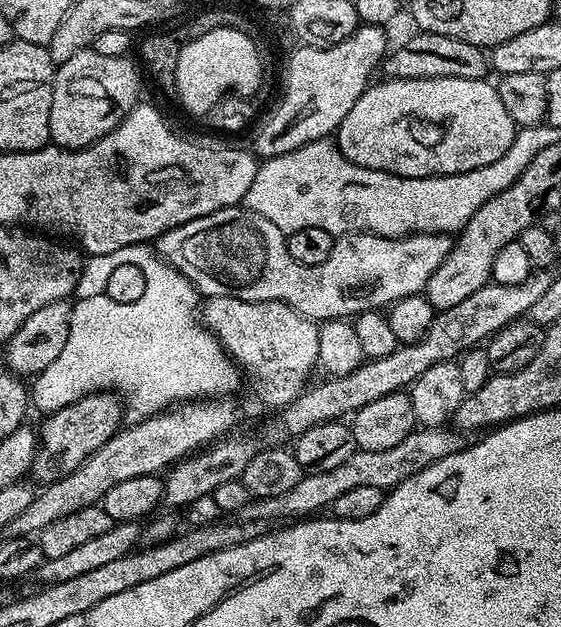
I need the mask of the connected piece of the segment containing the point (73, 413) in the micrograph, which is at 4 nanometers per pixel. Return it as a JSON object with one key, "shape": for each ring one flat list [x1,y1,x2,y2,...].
{"shape":[[101,391,47,414,43,418,44,423,38,427,38,444,30,470,31,476,36,476,40,483,47,483,62,479,82,467,82,463,86,463,86,459,90,459,90,455,102,447,102,443,116,434,122,423,120,413,122,417,121,398,115,392]]}

